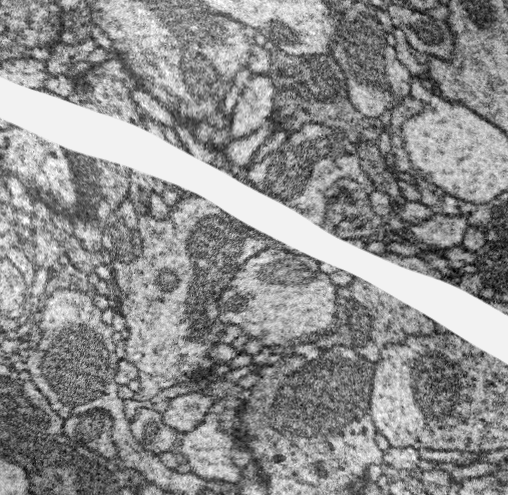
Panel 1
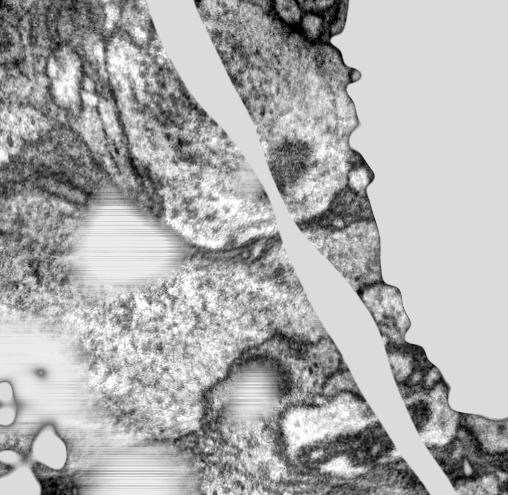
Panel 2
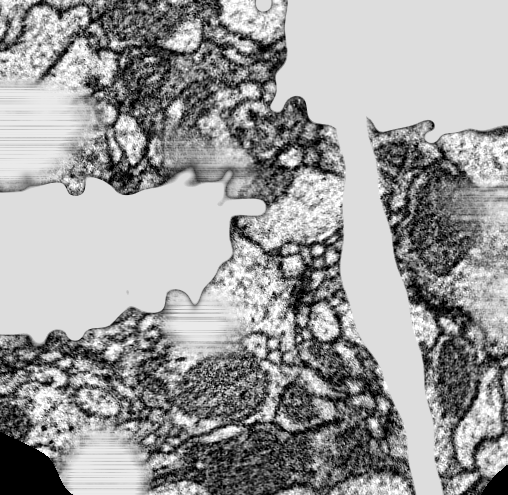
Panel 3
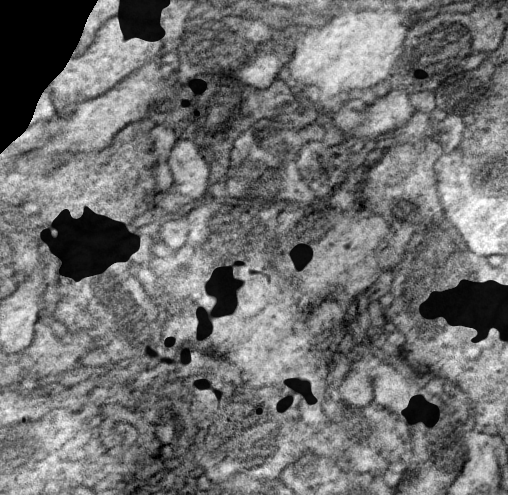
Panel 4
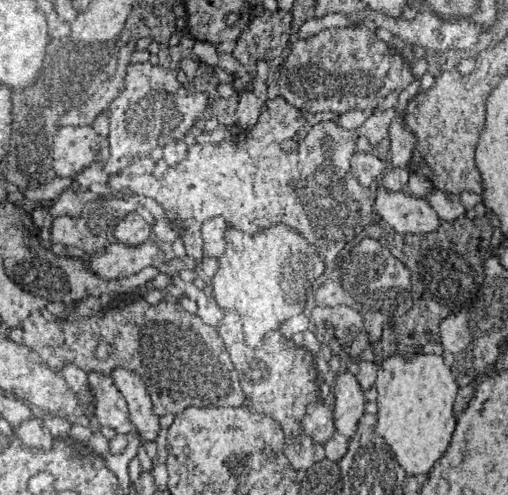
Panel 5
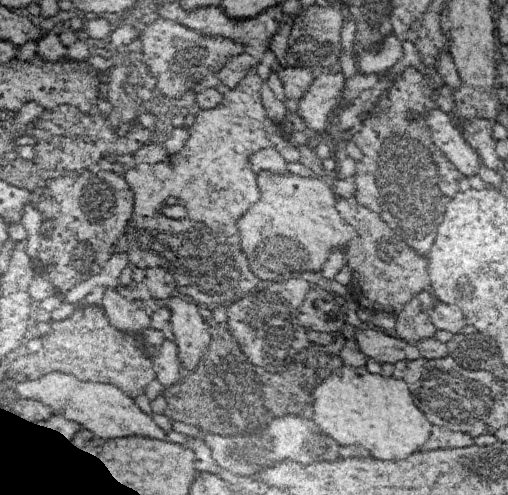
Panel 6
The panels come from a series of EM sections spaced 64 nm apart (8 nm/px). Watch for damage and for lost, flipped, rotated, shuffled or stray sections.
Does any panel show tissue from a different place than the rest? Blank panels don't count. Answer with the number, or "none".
2

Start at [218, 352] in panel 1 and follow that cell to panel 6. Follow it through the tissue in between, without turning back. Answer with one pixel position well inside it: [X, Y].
[268, 158]

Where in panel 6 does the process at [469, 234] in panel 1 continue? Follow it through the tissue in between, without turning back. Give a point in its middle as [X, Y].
[432, 348]

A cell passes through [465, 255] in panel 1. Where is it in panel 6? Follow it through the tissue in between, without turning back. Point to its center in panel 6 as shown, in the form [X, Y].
[413, 324]

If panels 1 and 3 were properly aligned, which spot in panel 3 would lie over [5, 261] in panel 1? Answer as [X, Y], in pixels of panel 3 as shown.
[72, 389]

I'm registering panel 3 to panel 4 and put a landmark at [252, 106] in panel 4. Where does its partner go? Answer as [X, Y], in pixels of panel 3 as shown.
[182, 72]

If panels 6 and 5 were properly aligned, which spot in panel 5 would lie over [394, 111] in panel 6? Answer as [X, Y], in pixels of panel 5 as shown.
[123, 327]

